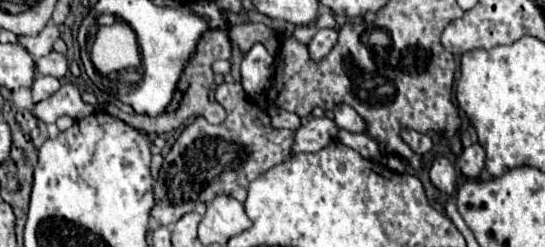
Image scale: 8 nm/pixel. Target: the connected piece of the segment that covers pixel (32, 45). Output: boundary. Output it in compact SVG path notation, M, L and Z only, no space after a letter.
M46 25L38 35L34 35L34 37L22 35L22 37L18 37L18 39L20 39L20 45L22 45L34 59L38 59L38 57L44 57L44 55L48 55L48 53L52 51L52 43L54 43L58 37L60 37L58 27L56 27L56 25Z

